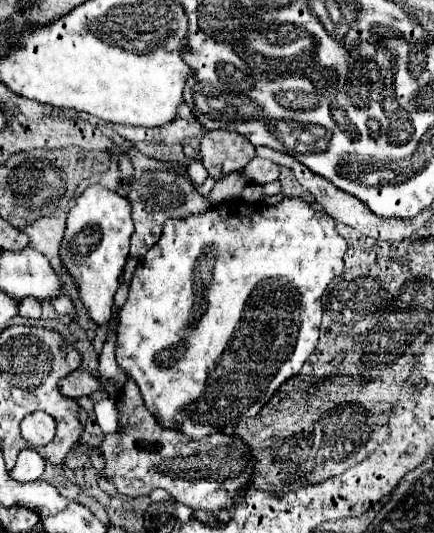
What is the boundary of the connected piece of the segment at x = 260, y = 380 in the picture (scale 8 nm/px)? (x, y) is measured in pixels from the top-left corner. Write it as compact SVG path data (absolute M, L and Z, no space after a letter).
M286 197L282 203L270 207L264 205L262 211L258 209L258 205L250 205L246 201L234 201L222 207L212 205L208 207L208 211L200 215L188 215L186 219L168 219L168 223L164 223L162 237L144 255L144 259L140 259L134 271L130 295L124 307L120 309L120 323L116 331L118 333L116 361L126 371L126 375L132 377L140 387L144 405L156 417L156 421L164 427L180 429L190 439L202 439L208 437L210 433L222 431L226 425L234 425L238 421L254 417L286 379L300 373L304 361L316 349L318 329L322 319L322 295L330 285L330 281L342 273L342 257L346 249L348 249L346 239L336 231L336 221L326 211L318 215L312 203L300 197Z

